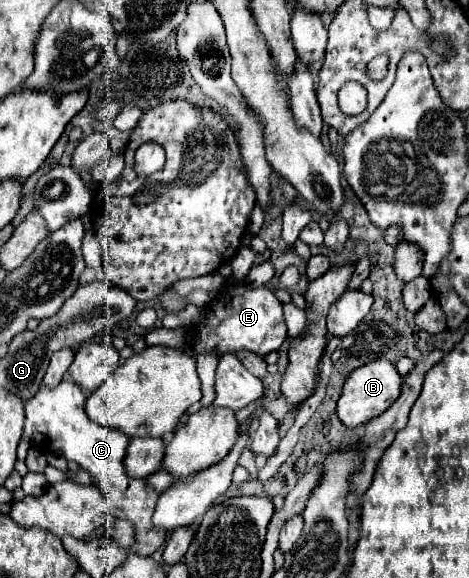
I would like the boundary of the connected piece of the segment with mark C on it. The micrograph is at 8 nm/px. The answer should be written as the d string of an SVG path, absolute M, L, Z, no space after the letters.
M63 379L55 389L41 387L35 397L25 403L25 437L33 447L43 447L63 455L67 461L75 461L81 469L95 475L99 489L109 501L109 511L113 517L127 519L133 523L137 533L137 549L141 555L153 555L163 543L165 533L153 529L151 515L155 511L155 501L159 493L145 485L145 479L131 479L123 471L123 457L129 437L117 429L97 425L85 415L85 395L69 379Z

